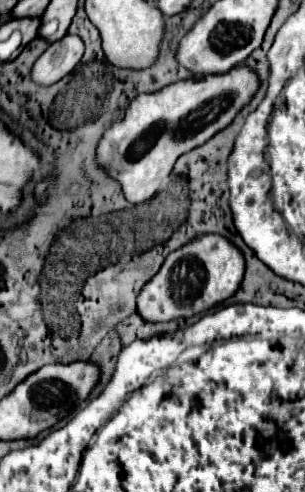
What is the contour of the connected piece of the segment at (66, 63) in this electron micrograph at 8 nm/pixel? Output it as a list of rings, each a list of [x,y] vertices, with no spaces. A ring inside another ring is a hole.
[[[66,35],[64,39],[52,43],[34,63],[30,79],[36,85],[52,85],[68,75],[82,59],[84,43],[78,35]]]

